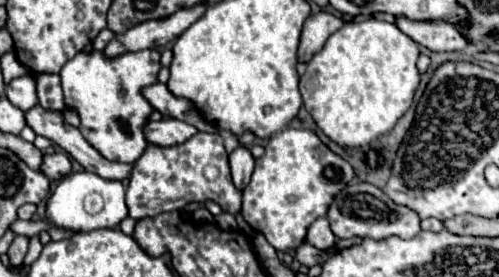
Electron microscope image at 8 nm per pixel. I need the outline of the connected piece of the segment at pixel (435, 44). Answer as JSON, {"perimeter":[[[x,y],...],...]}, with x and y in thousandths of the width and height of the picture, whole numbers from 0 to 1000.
{"perimeter":[[[798,65],[798,101],[858,181],[906,188],[942,166],[938,137],[914,94],[894,79],[826,79],[818,65]]]}

